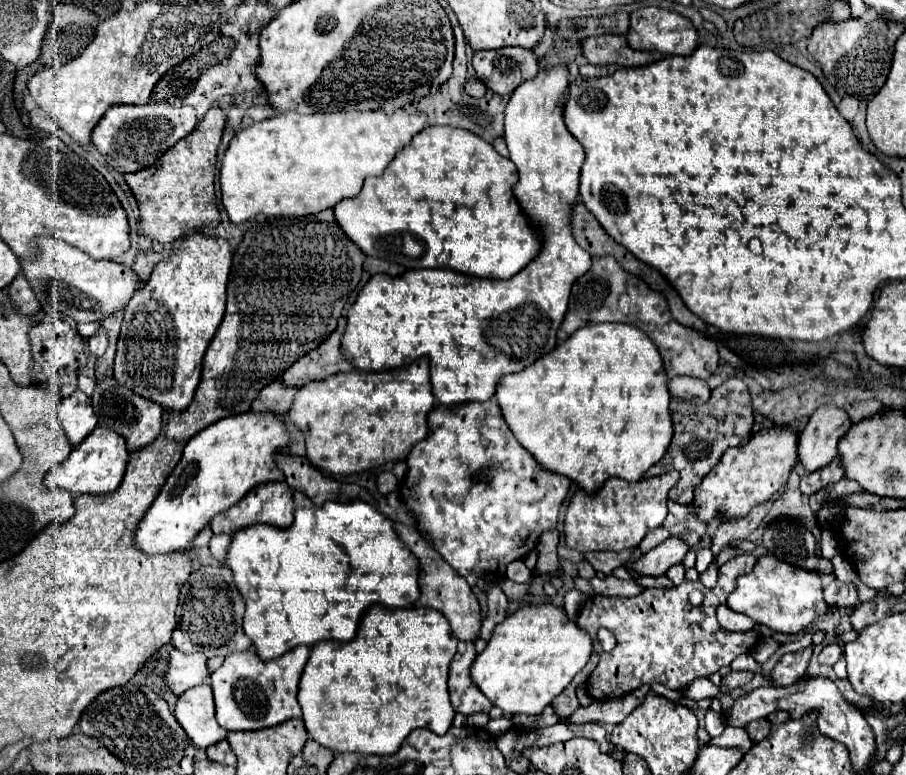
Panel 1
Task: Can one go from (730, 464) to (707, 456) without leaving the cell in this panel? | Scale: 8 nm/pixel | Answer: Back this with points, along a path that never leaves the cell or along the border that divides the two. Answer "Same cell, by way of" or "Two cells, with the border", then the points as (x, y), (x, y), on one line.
Two cells, with the border (701, 483), (711, 473), (712, 468), (720, 462), (727, 449), (744, 446), (747, 442)

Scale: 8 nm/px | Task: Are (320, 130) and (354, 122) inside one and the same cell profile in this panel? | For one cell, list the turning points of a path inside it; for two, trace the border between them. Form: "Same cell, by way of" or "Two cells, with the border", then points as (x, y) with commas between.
Same cell, by way of (337, 133)

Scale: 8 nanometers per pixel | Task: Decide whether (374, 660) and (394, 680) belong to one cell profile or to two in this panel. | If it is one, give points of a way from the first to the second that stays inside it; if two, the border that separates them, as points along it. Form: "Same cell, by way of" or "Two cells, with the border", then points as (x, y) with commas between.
Same cell, by way of (383, 671)

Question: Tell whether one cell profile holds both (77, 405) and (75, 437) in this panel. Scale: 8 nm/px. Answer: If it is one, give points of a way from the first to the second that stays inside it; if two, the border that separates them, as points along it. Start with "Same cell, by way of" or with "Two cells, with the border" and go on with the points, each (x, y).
Same cell, by way of (83, 421)

